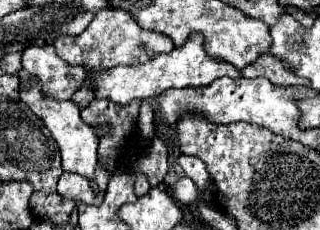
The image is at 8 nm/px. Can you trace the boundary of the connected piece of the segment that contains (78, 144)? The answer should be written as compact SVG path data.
M32 85L28 87L28 91L20 91L20 99L34 111L36 117L40 117L44 121L44 125L50 129L54 141L58 143L60 147L60 153L62 153L62 167L64 171L70 171L70 173L78 173L86 179L90 179L90 185L94 187L94 193L98 193L98 187L96 187L96 181L94 181L94 171L98 167L98 157L96 157L96 151L98 151L98 137L94 135L94 129L90 125L86 125L82 119L80 119L80 107L74 105L74 101L56 101L56 99L50 99L50 97L44 97L42 91L40 91L40 85Z

